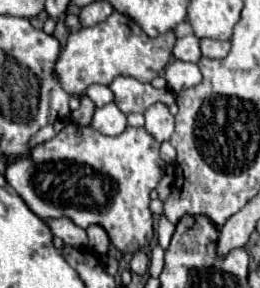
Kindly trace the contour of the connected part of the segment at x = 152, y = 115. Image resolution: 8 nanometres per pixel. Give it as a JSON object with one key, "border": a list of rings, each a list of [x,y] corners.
{"border":[[[155,103],[145,111],[145,129],[161,143],[161,141],[169,141],[171,133],[173,133],[173,115],[169,113],[165,103]]]}

